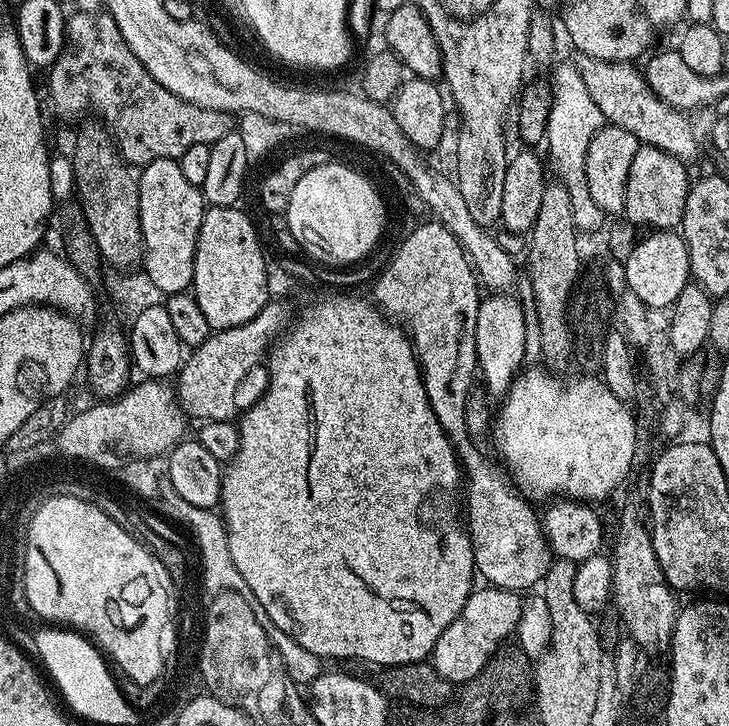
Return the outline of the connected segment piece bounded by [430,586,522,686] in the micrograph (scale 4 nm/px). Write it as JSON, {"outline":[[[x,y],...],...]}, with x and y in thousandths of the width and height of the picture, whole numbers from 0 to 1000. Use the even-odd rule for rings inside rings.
{"outline":[[[674,807],[654,809],[634,835],[628,851],[606,868],[601,884],[593,893],[590,913],[606,928],[606,934],[620,938],[621,944],[636,945],[647,937],[682,902],[687,888],[713,864],[716,826],[706,814]]]}

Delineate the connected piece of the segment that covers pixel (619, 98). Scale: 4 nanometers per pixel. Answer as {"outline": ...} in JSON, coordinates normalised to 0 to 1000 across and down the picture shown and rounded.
{"outline":[[[790,67],[783,70],[783,87],[791,91],[796,101],[796,109],[801,114],[801,121],[809,125],[809,132],[819,140],[820,149],[826,152],[830,167],[844,176],[864,179],[879,197],[898,201],[898,204],[914,207],[925,216],[930,216],[940,226],[948,225],[957,212],[957,190],[948,174],[941,165],[940,156],[931,150],[919,147],[914,139],[905,136],[896,121],[889,116],[882,101],[872,91],[861,85],[820,83],[809,80],[807,76]]]}

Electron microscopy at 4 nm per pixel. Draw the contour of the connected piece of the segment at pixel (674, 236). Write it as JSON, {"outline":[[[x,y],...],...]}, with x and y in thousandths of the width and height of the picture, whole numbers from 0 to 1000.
{"outline":[[[900,317],[877,332],[864,355],[855,360],[860,401],[874,408],[886,426],[920,426],[930,405],[936,405],[938,395],[947,388],[949,355],[942,332],[927,317]]]}

